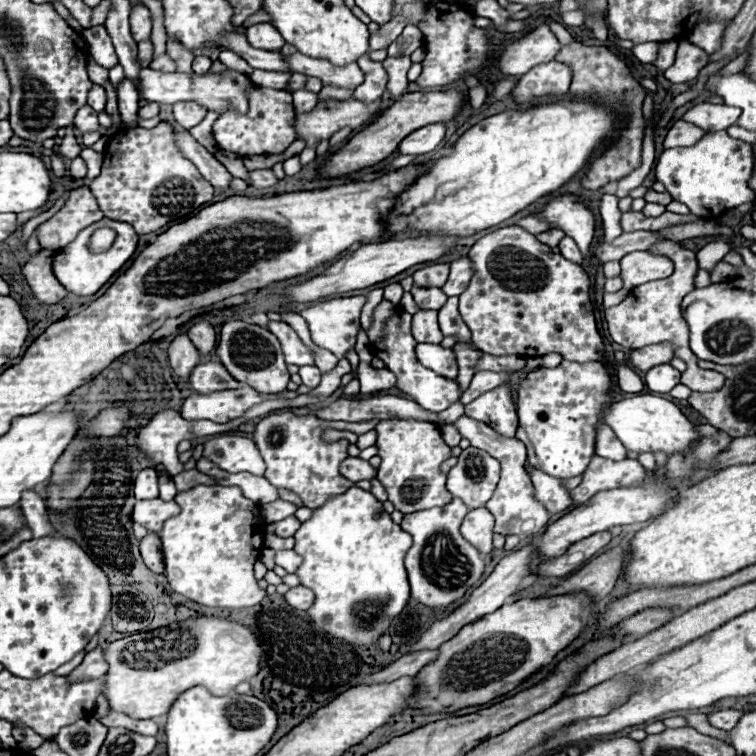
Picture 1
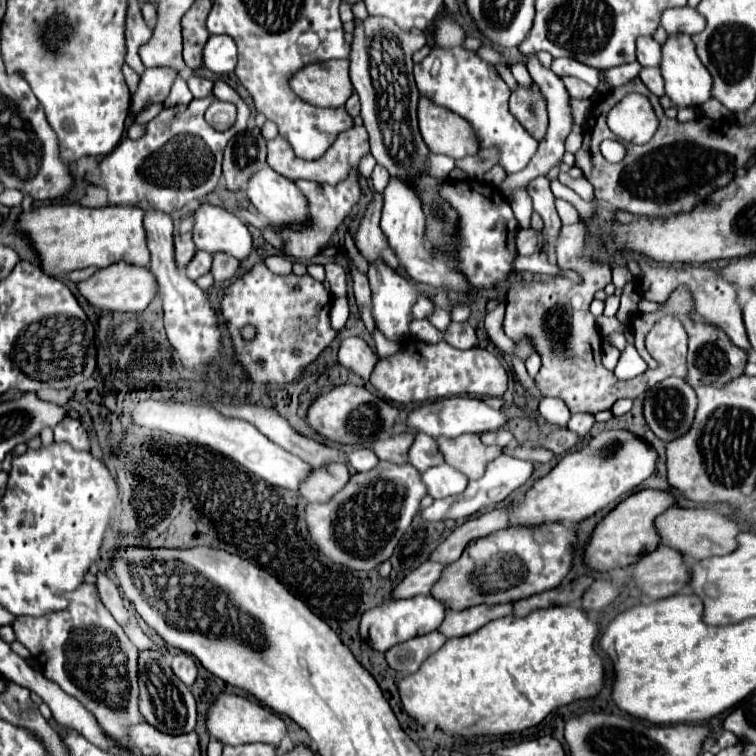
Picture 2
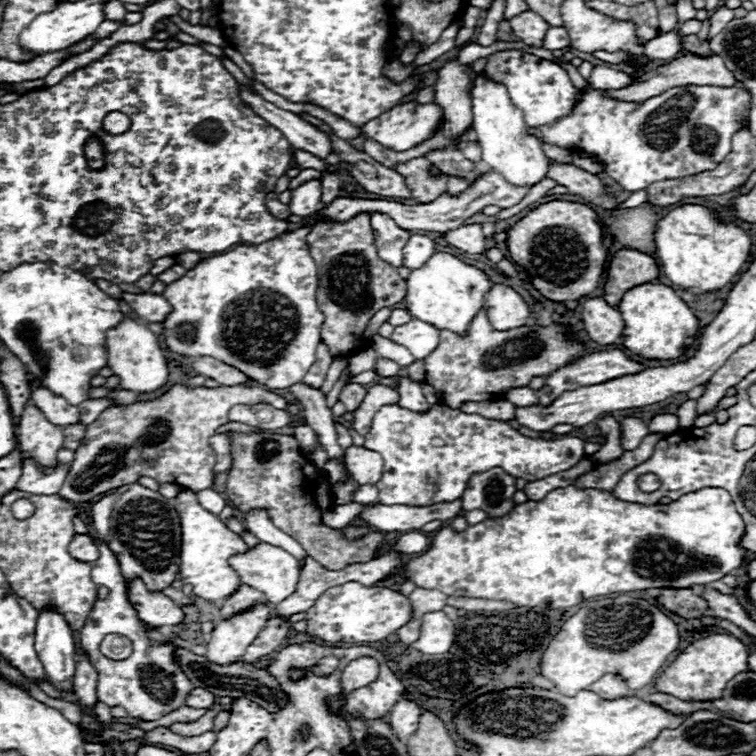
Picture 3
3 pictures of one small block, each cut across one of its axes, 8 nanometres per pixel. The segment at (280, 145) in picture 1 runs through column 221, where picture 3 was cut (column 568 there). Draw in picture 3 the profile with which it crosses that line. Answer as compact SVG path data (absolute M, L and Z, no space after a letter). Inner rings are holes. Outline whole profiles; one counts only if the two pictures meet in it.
M690 84L690 86L672 88L640 104L608 100L606 96L600 94L600 90L590 90L584 94L582 102L572 110L572 114L542 128L530 128L530 132L536 138L556 144L560 148L580 148L584 152L594 154L604 164L604 170L610 178L614 178L622 188L636 192L660 180L684 178L684 176L692 176L704 170L712 170L730 152L732 134L738 128L742 128L742 120L748 118L750 100L752 98L748 90L736 88L736 86L722 88L722 86Z

